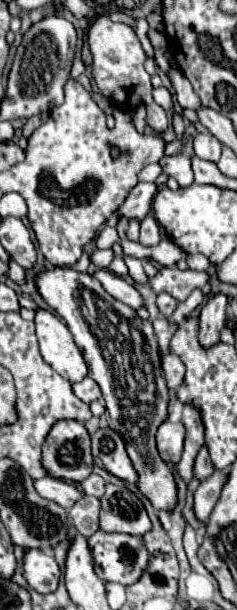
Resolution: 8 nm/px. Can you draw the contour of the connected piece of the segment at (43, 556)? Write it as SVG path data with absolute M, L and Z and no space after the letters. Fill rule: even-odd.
M25 550L23 556L23 574L29 586L41 594L55 592L59 586L61 570L55 558L43 550Z

